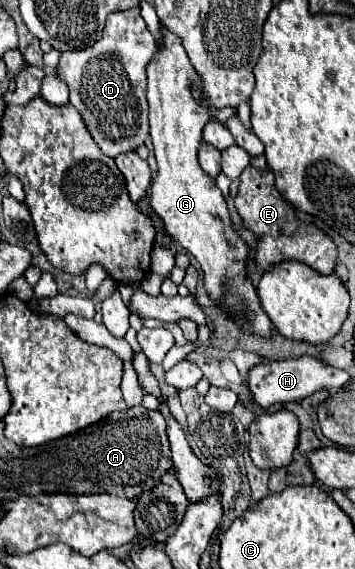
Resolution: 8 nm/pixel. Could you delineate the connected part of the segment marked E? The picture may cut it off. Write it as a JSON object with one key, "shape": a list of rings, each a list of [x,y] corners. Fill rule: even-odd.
{"shape":[[[248,166],[240,176],[240,188],[234,202],[238,214],[242,216],[242,224],[262,238],[256,246],[256,264],[262,274],[284,260],[304,262],[320,274],[334,272],[338,258],[336,244],[314,224],[306,224],[296,216],[294,206],[274,186],[274,174],[270,170],[258,170],[254,166]]]}

